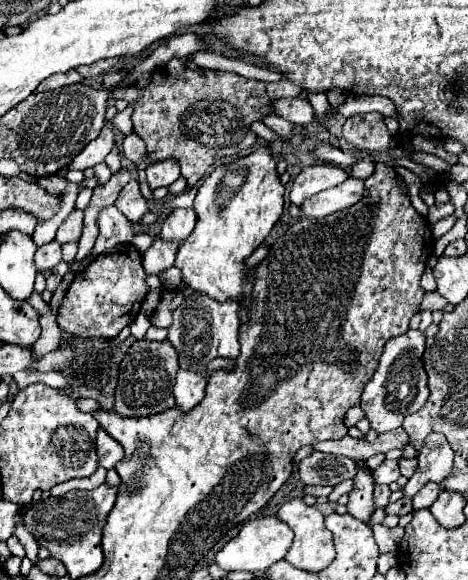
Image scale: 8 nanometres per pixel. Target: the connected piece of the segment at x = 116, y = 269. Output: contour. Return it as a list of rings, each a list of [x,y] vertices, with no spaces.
[[[115,245],[107,253],[95,257],[83,271],[79,271],[69,285],[57,315],[57,325],[81,337],[117,337],[141,309],[145,295],[149,293],[145,283],[145,271],[141,253],[135,245]]]

